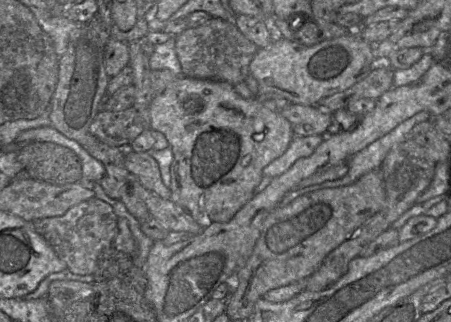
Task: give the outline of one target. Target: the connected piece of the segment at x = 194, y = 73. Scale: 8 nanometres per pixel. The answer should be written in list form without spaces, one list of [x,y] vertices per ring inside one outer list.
[[[211,18],[196,28],[187,28],[176,36],[176,52],[182,66],[182,74],[196,79],[224,81],[233,86],[246,81],[250,63],[259,47],[250,41],[236,24]]]

